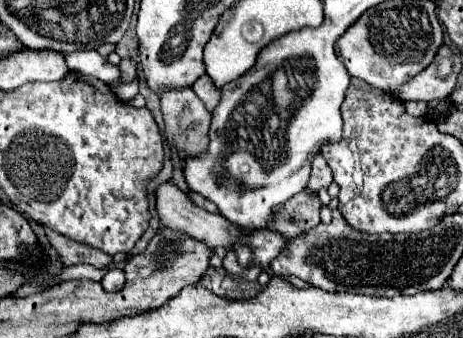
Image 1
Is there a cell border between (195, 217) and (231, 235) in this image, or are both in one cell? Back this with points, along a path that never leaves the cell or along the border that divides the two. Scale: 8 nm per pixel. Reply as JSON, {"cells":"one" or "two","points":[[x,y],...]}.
{"cells":"one","points":[[213,231]]}

